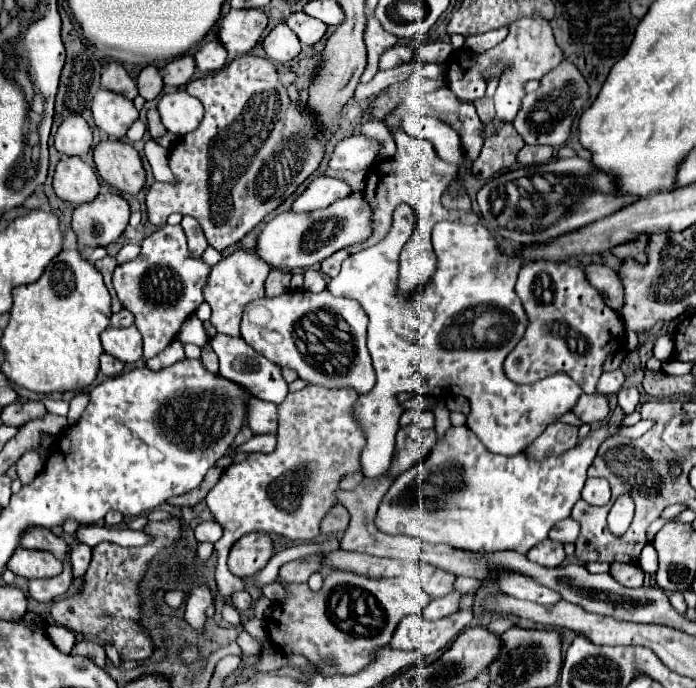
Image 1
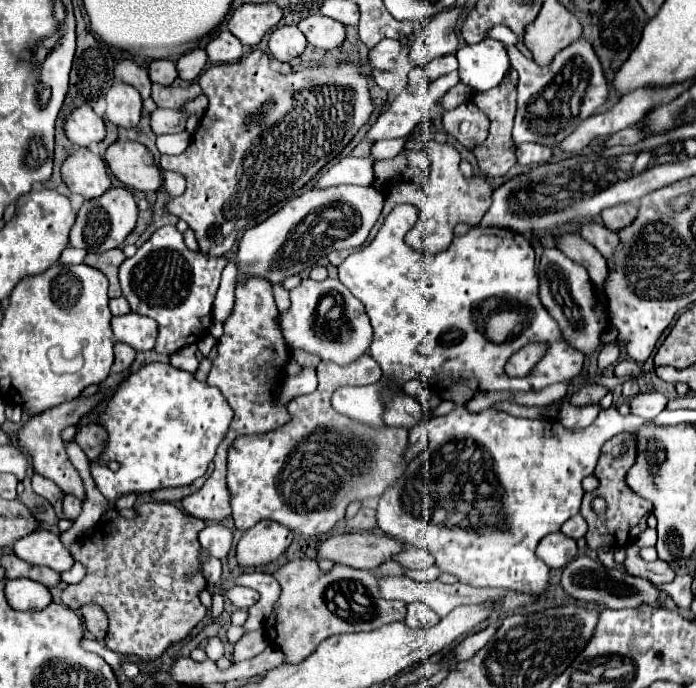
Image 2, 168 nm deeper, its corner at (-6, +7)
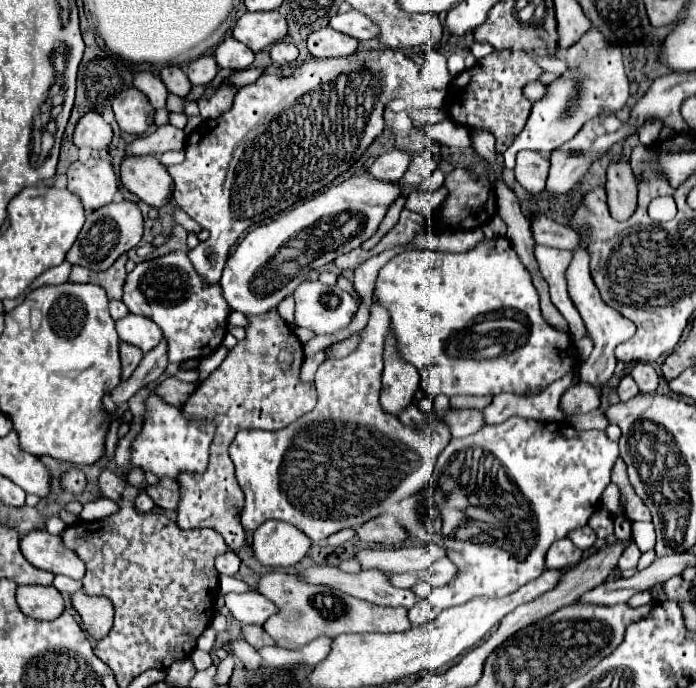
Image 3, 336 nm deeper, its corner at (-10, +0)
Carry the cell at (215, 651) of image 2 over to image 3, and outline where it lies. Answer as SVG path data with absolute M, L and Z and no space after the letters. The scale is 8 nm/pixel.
M194 650L194 652L190 654L190 658L192 658L192 662L194 662L194 666L196 666L198 670L206 670L208 666L212 666L212 656L210 656L208 652Z

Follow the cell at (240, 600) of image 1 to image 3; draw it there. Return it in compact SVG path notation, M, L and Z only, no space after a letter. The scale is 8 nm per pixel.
M244 592L244 594L226 594L226 608L240 624L264 624L274 612L276 606L260 592Z

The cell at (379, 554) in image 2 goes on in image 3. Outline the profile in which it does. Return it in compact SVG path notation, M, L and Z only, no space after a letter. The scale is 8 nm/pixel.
M436 544L426 546L408 546L408 548L392 548L392 550L358 550L354 560L362 566L362 570L380 570L382 574L398 574L410 572L420 574L434 560L444 558L442 548Z

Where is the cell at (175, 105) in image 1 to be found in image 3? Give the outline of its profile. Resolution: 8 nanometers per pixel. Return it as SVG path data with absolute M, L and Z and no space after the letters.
M172 124L158 126L156 132L152 132L146 138L138 138L130 144L132 154L164 154L168 150L182 150L186 142L186 134L178 130Z

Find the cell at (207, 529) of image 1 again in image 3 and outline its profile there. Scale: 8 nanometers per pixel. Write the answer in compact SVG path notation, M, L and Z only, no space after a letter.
M226 550L224 554L216 556L216 570L220 574L228 574L228 576L234 576L238 572L238 566L240 566L240 558L232 552L232 550Z

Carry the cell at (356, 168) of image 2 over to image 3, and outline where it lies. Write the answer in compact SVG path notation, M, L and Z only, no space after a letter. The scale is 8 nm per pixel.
M392 148L388 152L384 152L382 156L378 156L378 160L368 168L368 172L376 178L376 180L384 180L384 182L398 182L406 168L410 164L410 156L404 150Z

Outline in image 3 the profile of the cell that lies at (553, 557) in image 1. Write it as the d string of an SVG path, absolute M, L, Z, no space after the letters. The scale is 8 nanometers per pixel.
M568 538L554 542L546 554L546 568L548 570L568 570L582 560L582 550L574 546Z

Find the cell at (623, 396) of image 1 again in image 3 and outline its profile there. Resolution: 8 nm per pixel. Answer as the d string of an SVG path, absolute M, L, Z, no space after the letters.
M624 376L624 378L620 380L620 384L618 384L618 398L620 398L620 400L630 400L630 398L634 398L638 392L640 392L640 390L638 390L636 382L634 382L630 376Z

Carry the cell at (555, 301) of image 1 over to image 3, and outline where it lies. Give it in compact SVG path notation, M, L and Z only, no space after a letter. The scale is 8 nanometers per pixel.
M536 246L534 254L536 254L536 260L540 264L542 276L550 286L552 304L566 318L572 338L580 340L580 338L588 336L588 330L586 330L586 326L584 326L584 322L582 322L582 318L580 318L580 314L578 314L574 302L570 300L570 294L568 294L566 270L572 262L572 254L568 250L556 250L556 248L546 248L546 246Z

